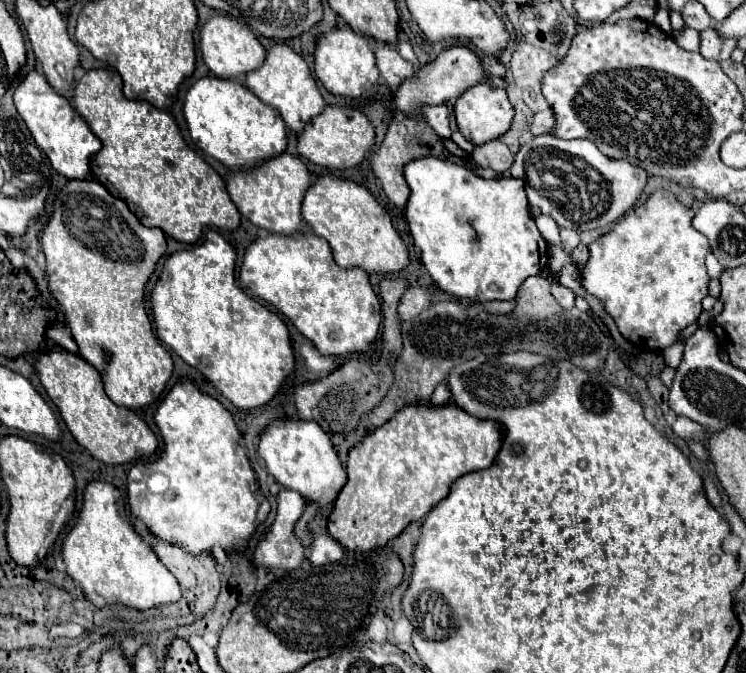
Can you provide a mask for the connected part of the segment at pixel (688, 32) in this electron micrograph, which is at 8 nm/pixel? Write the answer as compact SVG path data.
M683 29L679 35L675 35L675 41L679 43L679 47L683 47L685 51L697 51L699 47L699 37L695 29Z

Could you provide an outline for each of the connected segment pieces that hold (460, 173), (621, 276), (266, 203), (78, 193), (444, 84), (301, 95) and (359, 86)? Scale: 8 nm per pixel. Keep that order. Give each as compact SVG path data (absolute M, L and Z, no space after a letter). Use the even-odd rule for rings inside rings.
M423 157L407 163L405 179L411 187L411 197L405 207L411 235L421 249L425 269L445 293L473 301L509 301L527 277L541 275L547 269L547 243L529 213L521 179L481 179L463 165L439 157Z
M669 191L653 193L647 203L629 211L609 233L601 235L589 245L589 261L581 273L583 287L599 297L615 319L621 335L641 351L663 351L679 341L681 331L695 323L701 315L701 299L707 295L709 275L705 267L705 255L709 241L705 235L693 229L691 219L695 211L685 207Z
M289 153L277 155L251 171L235 171L227 179L227 191L239 213L247 217L253 225L279 235L295 235L303 229L301 203L305 191L311 185L313 175L309 173L307 165L299 157L293 157Z
M75 179L65 185L65 201L55 205L55 213L43 229L41 247L47 257L49 291L65 309L65 317L73 339L81 349L81 357L99 369L105 393L115 405L123 405L127 409L151 405L163 393L173 373L171 355L155 337L143 301L145 285L167 249L165 233L157 227L141 225L141 221L129 211L127 203L115 199L99 181Z
M451 47L441 51L441 55L425 65L413 79L407 79L395 93L393 97L393 109L401 111L401 113L413 113L423 105L439 105L445 101L453 101L457 99L465 89L483 83L485 81L485 73L481 69L481 63L477 59L477 55L467 49L467 47Z
M285 43L273 45L267 51L265 63L261 69L251 71L251 75L247 73L245 77L245 85L267 105L275 107L281 117L285 119L287 127L295 133L301 133L305 129L305 125L319 113L323 113L325 109L325 101L317 89L317 83L307 67L307 63Z
M349 27L335 29L317 41L315 73L329 93L353 99L369 95L379 85L379 71L375 65L375 53L371 43L363 35L351 31Z

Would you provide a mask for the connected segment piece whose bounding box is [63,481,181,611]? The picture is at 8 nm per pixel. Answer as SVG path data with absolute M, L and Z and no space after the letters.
M91 481L87 485L79 519L63 541L63 559L67 573L83 589L85 597L99 609L123 605L145 611L151 607L177 603L181 599L177 579L133 529L127 519L121 493L109 483Z

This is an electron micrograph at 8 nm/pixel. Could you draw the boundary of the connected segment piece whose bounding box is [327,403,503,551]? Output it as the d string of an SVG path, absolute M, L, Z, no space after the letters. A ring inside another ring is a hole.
M415 403L415 405L407 405L403 407L401 411L397 411L385 425L373 429L361 443L357 443L351 451L349 451L349 459L347 459L347 483L345 487L341 489L341 493L337 495L335 499L335 505L333 505L333 513L329 515L329 521L327 521L327 529L329 533L339 541L343 543L343 547L347 549L361 549L361 551L369 551L369 549L379 549L383 545L389 543L389 539L393 539L395 535L399 535L411 521L415 519L421 519L425 517L441 499L443 495L447 495L451 483L455 479L459 479L461 475L465 473L471 473L471 471L479 471L479 469L487 469L491 467L491 463L495 461L497 453L499 453L499 447L501 447L501 425L491 421L491 419L479 419L479 417L473 417L469 413L465 413L461 407L453 405L453 403L447 403L447 405L441 405L441 407L431 407L429 403Z

